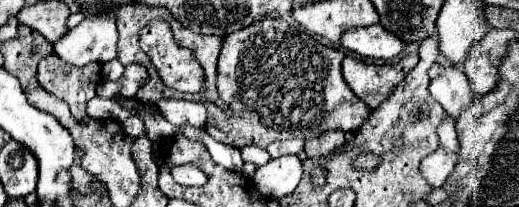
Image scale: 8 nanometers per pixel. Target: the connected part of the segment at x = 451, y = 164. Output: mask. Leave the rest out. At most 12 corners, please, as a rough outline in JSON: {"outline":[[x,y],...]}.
{"outline":[[451,117],[439,127],[439,149],[423,159],[421,173],[441,187],[459,161]]}

